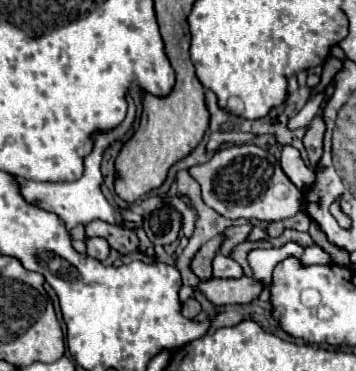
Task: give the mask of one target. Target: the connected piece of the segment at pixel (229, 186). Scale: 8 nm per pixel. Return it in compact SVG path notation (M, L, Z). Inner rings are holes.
M234 145L220 149L208 163L190 167L188 171L202 185L204 203L228 219L244 217L270 223L296 215L304 205L304 195L284 175L276 157L256 145Z

